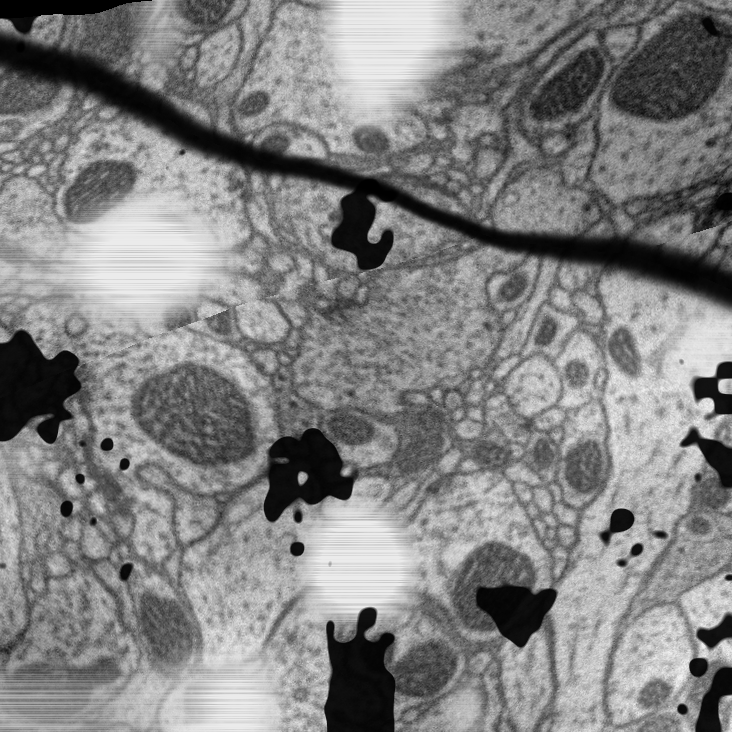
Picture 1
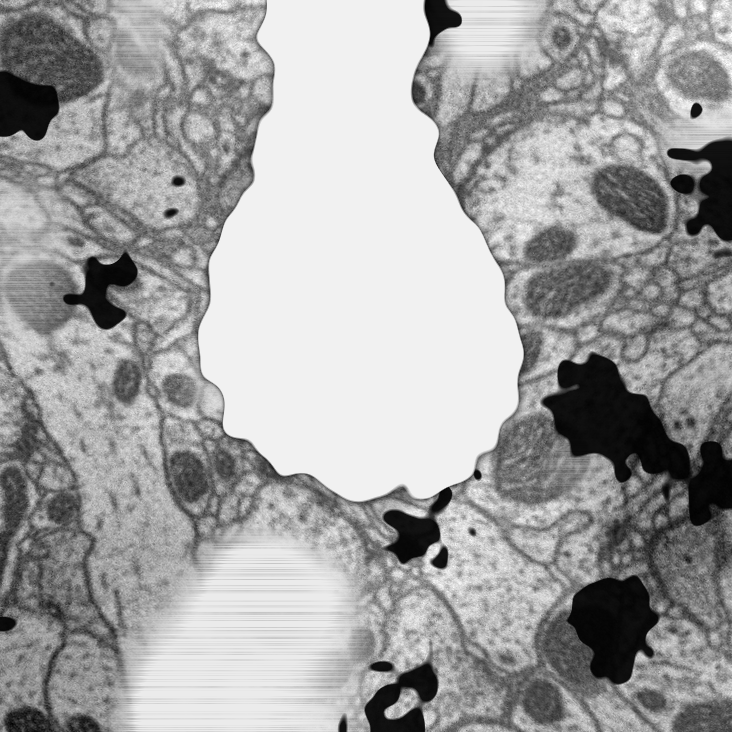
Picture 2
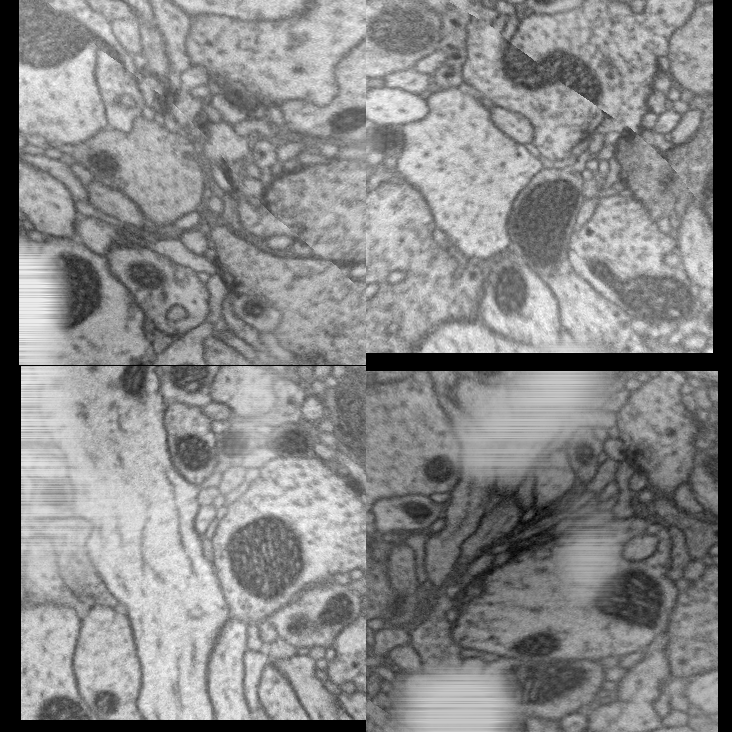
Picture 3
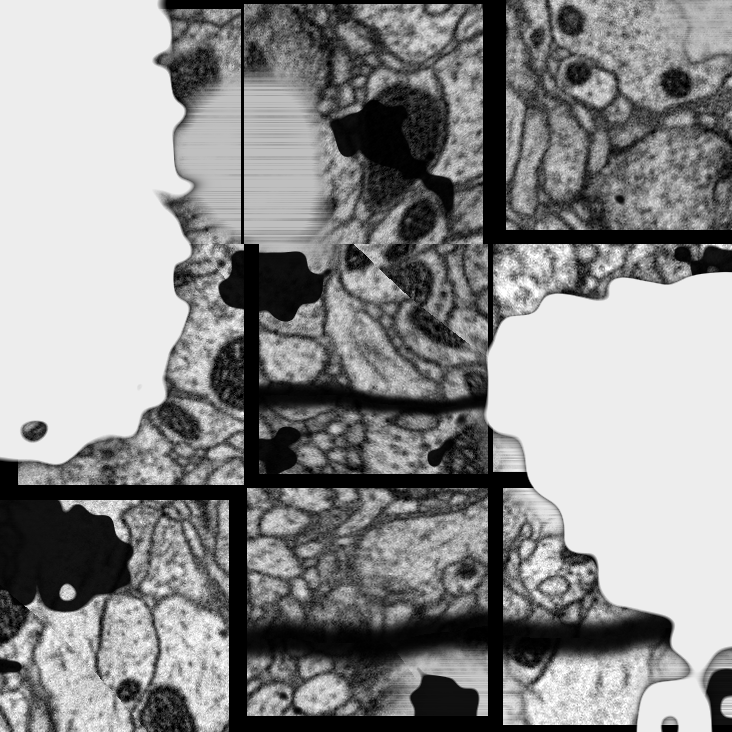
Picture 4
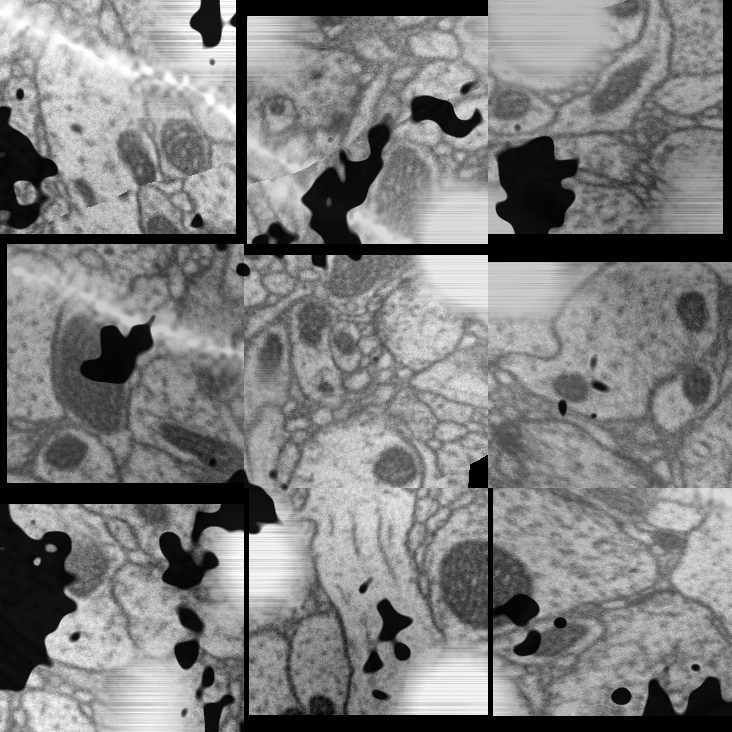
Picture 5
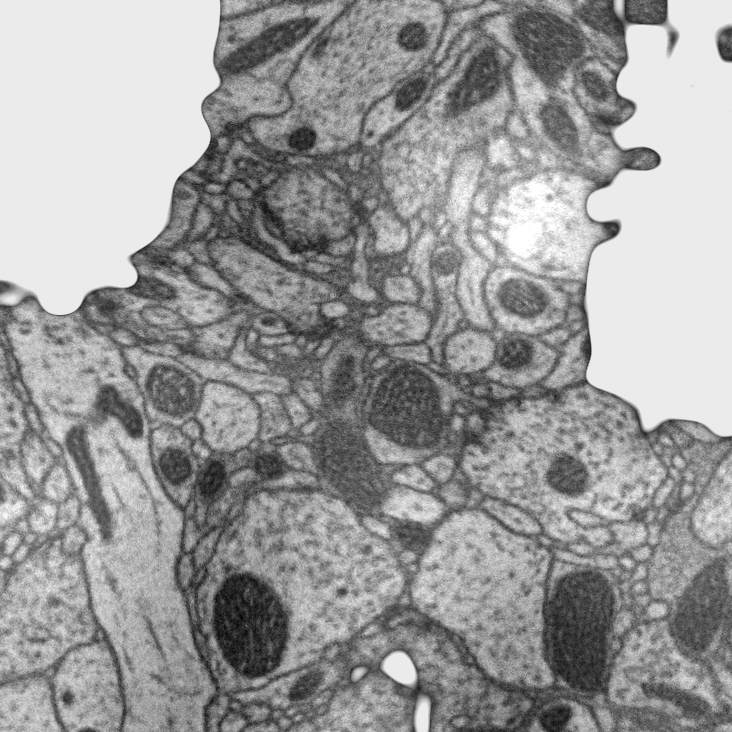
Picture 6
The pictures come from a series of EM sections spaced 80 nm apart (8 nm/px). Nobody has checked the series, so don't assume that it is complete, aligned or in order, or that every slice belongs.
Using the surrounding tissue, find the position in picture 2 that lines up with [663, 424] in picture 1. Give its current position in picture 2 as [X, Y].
[108, 438]

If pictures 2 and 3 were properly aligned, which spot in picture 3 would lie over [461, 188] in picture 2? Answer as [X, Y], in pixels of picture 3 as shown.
[451, 592]

